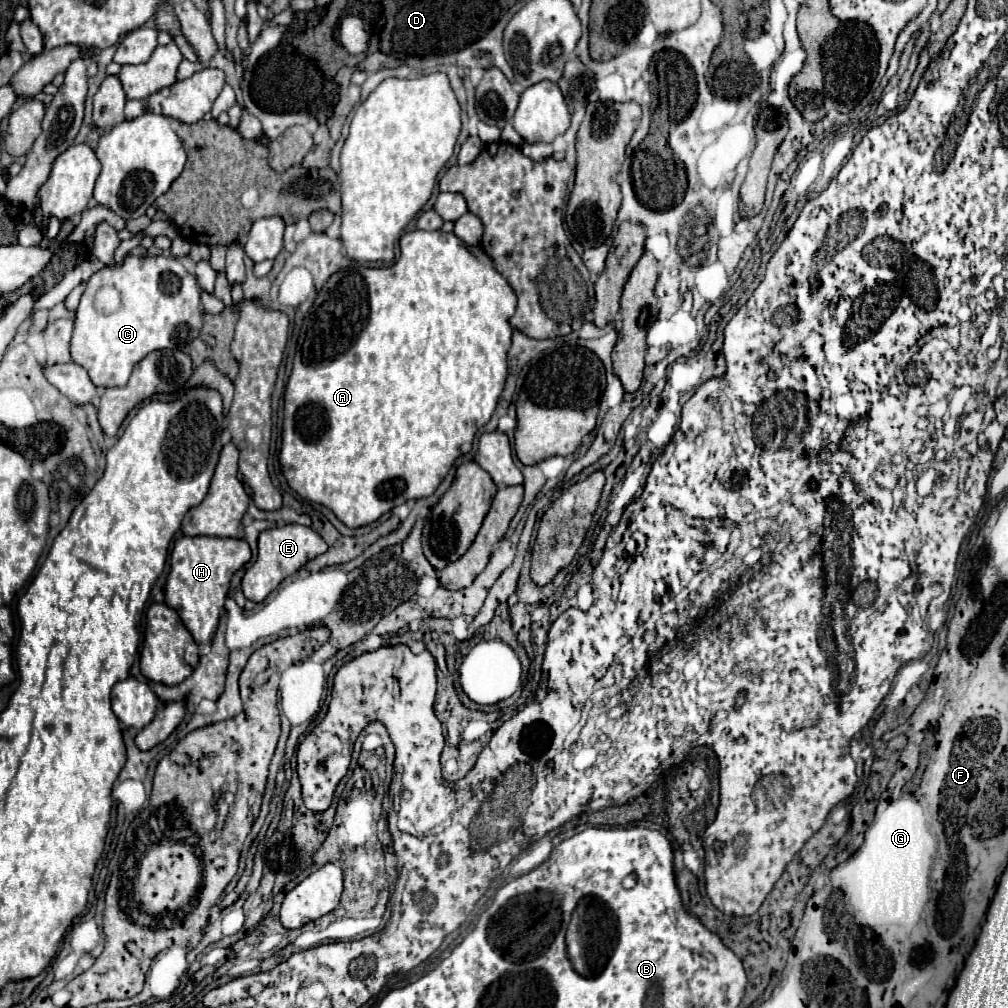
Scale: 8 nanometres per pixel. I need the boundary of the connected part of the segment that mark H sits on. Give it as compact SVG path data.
M181 536L171 552L171 572L165 584L165 604L177 610L187 630L197 644L209 644L223 604L229 592L233 574L251 560L251 550L245 540L239 538L215 538L215 536Z

